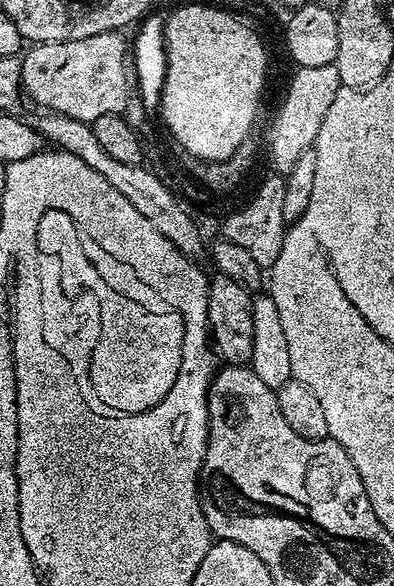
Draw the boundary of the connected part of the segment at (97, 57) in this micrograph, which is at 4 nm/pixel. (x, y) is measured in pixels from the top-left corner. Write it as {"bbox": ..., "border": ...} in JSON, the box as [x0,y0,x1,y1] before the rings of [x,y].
{"bbox":[20,31,130,124],"border":[[[119,31],[94,34],[90,38],[60,40],[56,44],[32,44],[29,52],[23,53],[20,62],[20,82],[27,99],[41,104],[41,109],[57,112],[59,116],[81,120],[87,124],[103,116],[118,116],[127,113],[128,80],[130,84],[130,48]]]}

